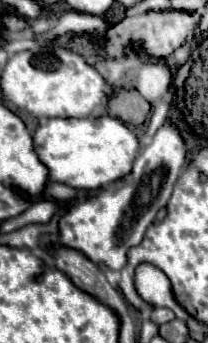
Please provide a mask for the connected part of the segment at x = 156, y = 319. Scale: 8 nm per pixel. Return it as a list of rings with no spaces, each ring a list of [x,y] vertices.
[[[155,307],[155,309],[151,311],[151,321],[153,321],[155,325],[163,325],[163,323],[169,323],[169,321],[173,321],[173,319],[175,319],[175,315],[173,315],[171,309]]]

